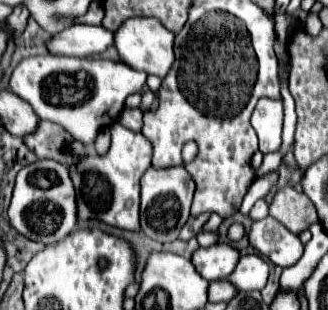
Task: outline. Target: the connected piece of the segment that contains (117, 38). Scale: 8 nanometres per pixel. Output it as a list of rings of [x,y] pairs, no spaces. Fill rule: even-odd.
[[[129,17],[123,25],[113,33],[113,47],[119,53],[119,59],[133,69],[145,71],[149,75],[165,77],[169,65],[173,65],[173,39],[175,35],[169,33],[157,19],[153,17]]]

